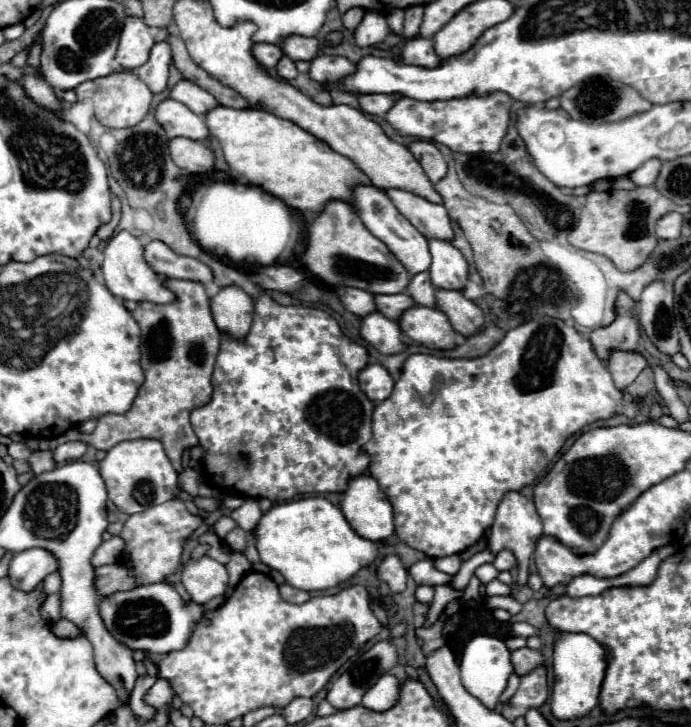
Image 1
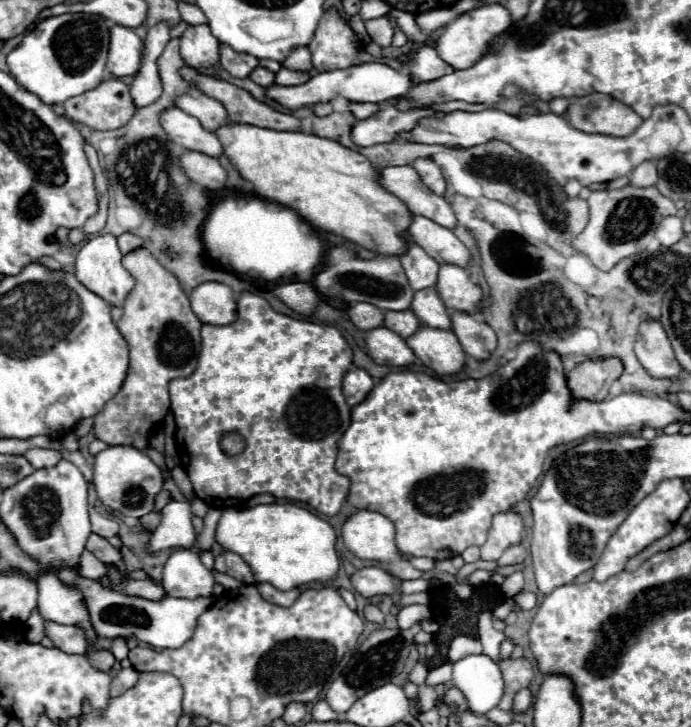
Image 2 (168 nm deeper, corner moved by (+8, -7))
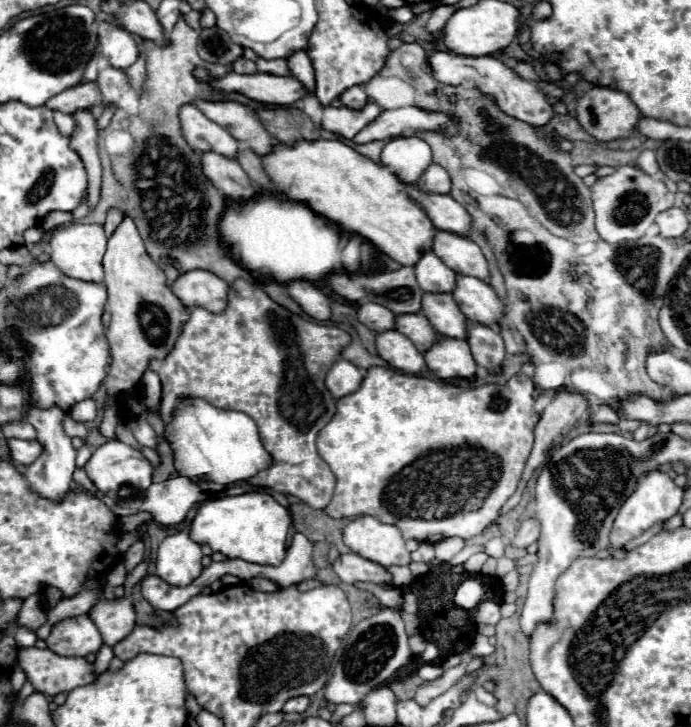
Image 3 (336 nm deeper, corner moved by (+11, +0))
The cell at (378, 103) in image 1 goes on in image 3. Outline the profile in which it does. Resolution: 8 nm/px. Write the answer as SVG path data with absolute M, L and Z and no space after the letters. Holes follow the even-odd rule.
M353 86L353 88L347 88L339 100L347 106L347 108L363 108L367 104L367 94L363 90L363 86Z

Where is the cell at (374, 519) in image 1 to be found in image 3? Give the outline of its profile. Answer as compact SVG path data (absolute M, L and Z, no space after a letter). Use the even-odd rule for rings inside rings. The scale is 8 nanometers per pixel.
M359 516L345 526L343 542L359 556L377 562L381 566L407 566L409 550L399 528L381 524L373 516Z

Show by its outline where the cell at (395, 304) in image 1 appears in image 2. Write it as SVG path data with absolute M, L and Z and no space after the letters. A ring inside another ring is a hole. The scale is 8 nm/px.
M406 309L406 311L386 311L384 313L384 327L388 327L390 331L394 331L402 339L406 339L414 331L418 331L420 321L418 321L418 317L414 317L414 313L410 309Z

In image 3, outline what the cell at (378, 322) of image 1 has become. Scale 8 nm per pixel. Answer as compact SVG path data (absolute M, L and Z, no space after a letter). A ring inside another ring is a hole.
M397 330L377 334L377 352L389 366L405 374L419 374L425 368L423 354Z

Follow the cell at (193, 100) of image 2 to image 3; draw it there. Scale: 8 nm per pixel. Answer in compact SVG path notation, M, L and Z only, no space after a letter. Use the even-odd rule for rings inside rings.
M205 102L195 104L209 120L221 124L229 130L233 138L245 142L257 156L267 156L273 152L277 140L265 130L259 116L239 102Z

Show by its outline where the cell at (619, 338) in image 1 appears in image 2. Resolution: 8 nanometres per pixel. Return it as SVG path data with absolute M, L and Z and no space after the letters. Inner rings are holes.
M616 357L586 359L568 373L568 387L578 399L602 401L608 395L610 385L622 375L624 365Z

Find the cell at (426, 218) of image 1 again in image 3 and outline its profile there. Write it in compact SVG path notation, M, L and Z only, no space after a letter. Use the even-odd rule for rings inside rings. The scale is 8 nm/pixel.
M439 230L433 242L433 252L461 276L473 276L479 280L489 280L489 266L481 248L463 236Z

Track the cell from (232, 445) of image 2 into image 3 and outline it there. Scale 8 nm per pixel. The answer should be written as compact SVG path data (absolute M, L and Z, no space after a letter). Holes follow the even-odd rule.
M179 398L171 422L165 424L163 438L173 450L175 472L195 484L199 482L199 476L215 484L247 482L273 464L271 454L261 444L257 424L251 416L237 410L217 408L203 398Z

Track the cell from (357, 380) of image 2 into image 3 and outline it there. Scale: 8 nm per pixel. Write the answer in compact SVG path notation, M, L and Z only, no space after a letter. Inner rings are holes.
M339 358L329 368L329 372L325 376L325 386L333 398L341 398L341 396L347 396L349 392L357 390L357 384L361 384L361 376L363 376L363 372L357 366Z

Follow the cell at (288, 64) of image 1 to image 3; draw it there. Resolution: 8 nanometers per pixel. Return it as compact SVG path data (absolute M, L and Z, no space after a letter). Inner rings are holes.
M237 58L233 64L231 64L231 68L237 72L237 74L255 74L257 72L257 66L255 66L255 62L251 62L251 60L247 60L247 58Z

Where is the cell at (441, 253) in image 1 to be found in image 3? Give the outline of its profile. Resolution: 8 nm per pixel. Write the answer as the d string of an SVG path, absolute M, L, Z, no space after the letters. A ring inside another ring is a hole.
M457 276L457 288L453 292L461 312L473 324L483 326L499 326L505 316L505 306L497 298L495 290L477 278L471 276Z

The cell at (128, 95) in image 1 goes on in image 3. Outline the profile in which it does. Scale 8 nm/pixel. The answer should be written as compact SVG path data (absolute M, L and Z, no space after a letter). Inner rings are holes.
M81 84L47 100L49 110L59 110L65 114L75 114L81 108L93 108L97 104L101 104L101 92L97 84Z

